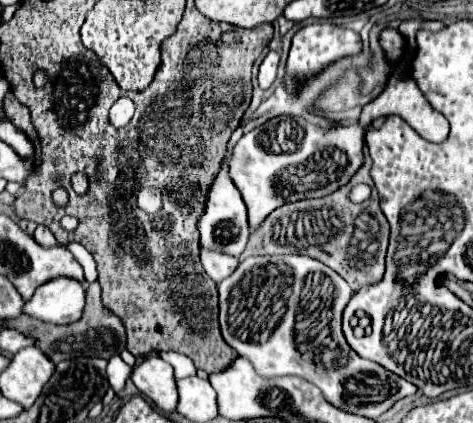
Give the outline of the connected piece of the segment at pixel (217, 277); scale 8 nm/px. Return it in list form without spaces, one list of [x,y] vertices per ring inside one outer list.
[[[200,250],[200,260],[202,260],[202,266],[206,270],[206,274],[218,284],[222,282],[224,278],[228,278],[236,266],[238,266],[238,258],[232,258],[232,256],[226,256],[226,254],[220,254],[220,252],[206,252],[206,250]]]

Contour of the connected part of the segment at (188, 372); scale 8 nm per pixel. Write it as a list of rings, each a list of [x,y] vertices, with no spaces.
[[[160,352],[160,356],[174,368],[174,376],[176,376],[178,380],[196,374],[196,368],[194,368],[192,360],[188,360],[186,356],[176,354],[176,352]]]

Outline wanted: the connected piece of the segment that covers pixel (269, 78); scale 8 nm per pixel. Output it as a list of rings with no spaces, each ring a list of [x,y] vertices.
[[[270,50],[268,56],[262,60],[260,64],[260,72],[258,72],[258,84],[262,90],[270,88],[274,78],[276,78],[276,68],[278,68],[278,60],[280,60],[280,54],[276,50]]]

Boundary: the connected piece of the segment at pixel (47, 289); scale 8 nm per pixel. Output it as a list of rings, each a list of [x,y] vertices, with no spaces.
[[[54,278],[26,302],[26,314],[50,324],[78,322],[84,310],[84,292],[84,286],[76,280]]]

